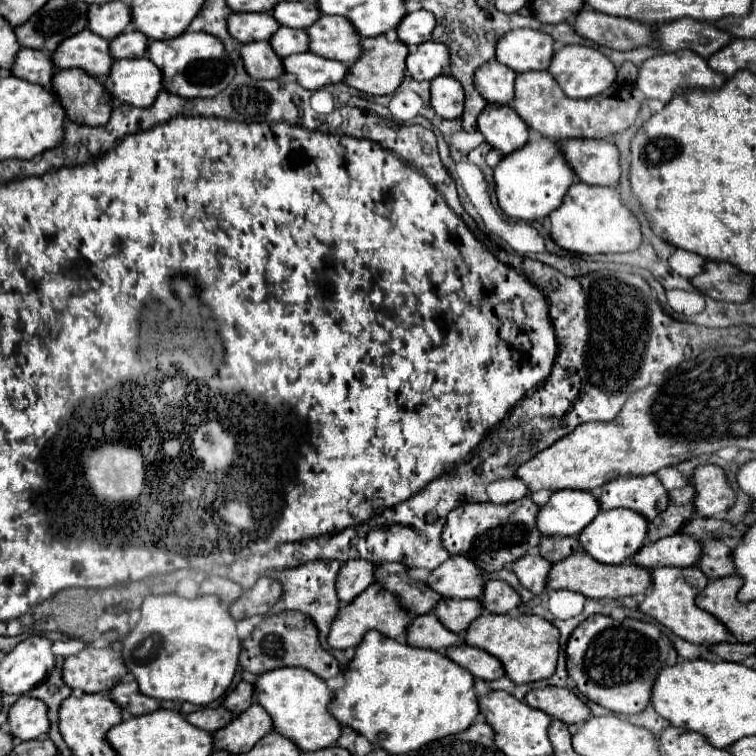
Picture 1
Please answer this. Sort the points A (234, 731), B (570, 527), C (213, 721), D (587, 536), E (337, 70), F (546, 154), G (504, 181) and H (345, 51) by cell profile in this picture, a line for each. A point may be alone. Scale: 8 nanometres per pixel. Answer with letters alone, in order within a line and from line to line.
A
B
C
D
E
F G
H

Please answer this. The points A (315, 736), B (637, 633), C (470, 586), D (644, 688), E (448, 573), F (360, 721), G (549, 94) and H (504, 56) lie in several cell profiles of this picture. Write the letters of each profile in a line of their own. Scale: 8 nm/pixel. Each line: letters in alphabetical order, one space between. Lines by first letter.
A
B D
C E
F
G
H

